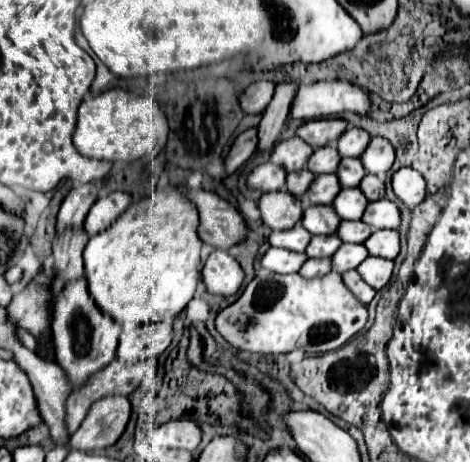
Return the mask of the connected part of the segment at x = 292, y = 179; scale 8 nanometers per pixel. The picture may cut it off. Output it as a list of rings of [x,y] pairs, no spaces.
[[[301,169],[297,173],[289,173],[287,175],[285,187],[287,187],[289,193],[293,193],[293,197],[303,200],[305,198],[305,191],[309,189],[311,181],[313,181],[313,173],[309,173],[307,169]]]

